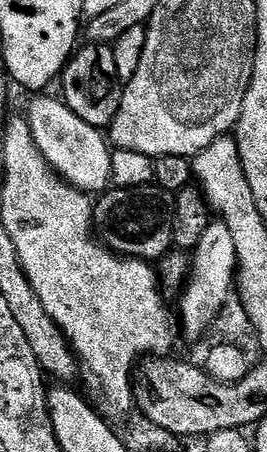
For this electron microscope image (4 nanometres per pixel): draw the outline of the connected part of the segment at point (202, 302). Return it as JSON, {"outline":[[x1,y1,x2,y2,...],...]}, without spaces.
{"outline":[[210,221,193,250,186,290,181,298,181,316,189,331,206,331,210,327,232,293,237,267,238,258,229,228,223,221]]}

